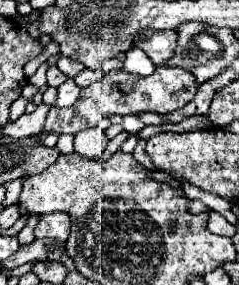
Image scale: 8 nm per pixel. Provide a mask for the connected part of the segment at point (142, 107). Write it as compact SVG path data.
M156 67L152 75L148 77L140 77L140 75L132 75L126 71L110 71L104 73L94 85L82 89L78 101L68 107L68 109L60 109L60 107L50 107L50 113L46 117L44 129L38 135L32 135L34 145L42 143L42 139L50 133L78 133L86 127L96 127L100 123L100 119L110 117L110 115L136 115L136 113L158 113L158 115L168 115L176 109L182 109L184 105L188 105L194 95L196 95L198 85L194 85L194 77L190 77L190 73L186 73L184 69L170 69L170 67Z

